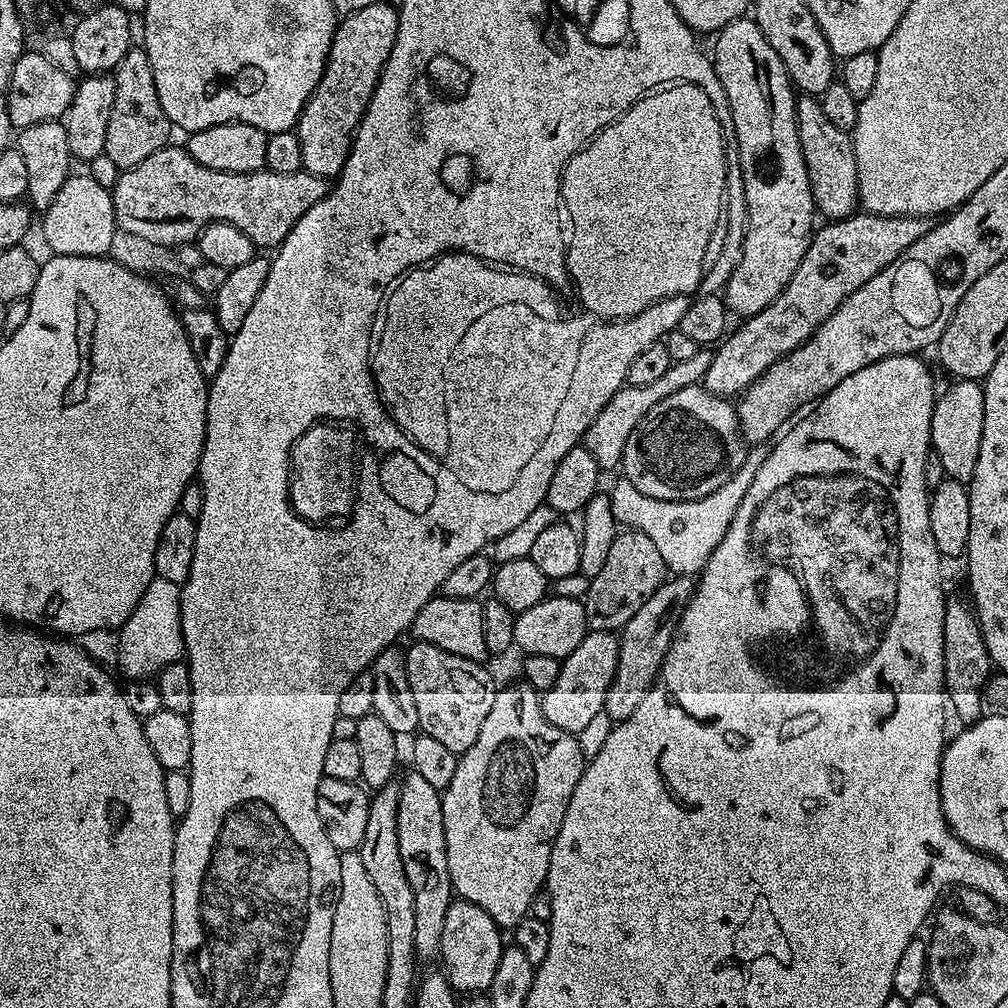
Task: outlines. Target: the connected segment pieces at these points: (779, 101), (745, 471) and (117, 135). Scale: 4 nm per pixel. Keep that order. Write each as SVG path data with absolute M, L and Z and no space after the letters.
M741 18L730 22L715 33L714 40L716 49L711 49L710 59L712 65L716 67L718 82L722 82L722 90L726 90L730 114L734 118L734 130L738 138L738 158L744 175L746 213L744 245L738 254L736 269L729 274L728 281L724 283L722 299L733 317L747 318L770 306L770 302L774 302L774 298L782 294L790 278L794 278L794 270L798 270L802 254L806 254L814 231L812 183L808 177L804 151L798 138L796 125L798 92L792 79L788 77L782 58L774 54L774 46L766 42L762 30L752 18Z
M746 462L726 486L718 486L714 494L706 494L706 498L697 500L655 500L643 496L629 480L620 478L612 488L612 516L624 524L620 526L625 529L646 534L650 542L654 542L658 554L662 554L662 562L669 573L695 577L710 554L714 554L718 542L722 542L746 490L750 490L755 473L756 468Z
M143 46L129 48L114 70L114 79L114 110L110 110L110 123L106 125L104 155L123 170L138 166L142 158L150 158L154 150L165 147L169 143L168 131L173 131L174 125L162 110L162 102L158 102L154 70L150 70L150 58Z

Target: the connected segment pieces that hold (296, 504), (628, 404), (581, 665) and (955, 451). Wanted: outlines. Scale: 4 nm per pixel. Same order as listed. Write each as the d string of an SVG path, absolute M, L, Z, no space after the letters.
M321 422L310 430L306 430L306 434L302 434L292 443L288 498L292 501L294 511L310 524L323 525L325 522L335 521L332 520L335 516L347 517L352 511L354 503L354 452L352 456L352 440L348 436L340 436L340 432L336 428L339 427L328 422Z
M697 350L694 358L688 359L687 362L673 362L666 370L666 374L662 374L662 378L658 378L655 382L650 382L650 386L619 388L614 394L614 398L610 398L610 402L606 402L606 406L600 411L598 418L594 418L594 422L590 422L582 441L582 447L590 450L590 454L594 454L594 462L598 462L598 466L602 470L619 469L626 450L626 438L630 438L634 426L638 426L638 422L642 422L642 418L650 410L650 406L656 406L658 402L662 402L662 398L668 398L670 394L674 394L674 390L682 390L691 384L700 384L711 361L711 351Z
M589 630L584 641L560 665L558 682L543 692L540 698L542 714L558 730L566 730L579 734L594 718L594 714L604 711L606 690L614 678L614 670L618 666L618 646L616 632L594 632Z
M956 380L936 398L932 411L930 434L931 451L938 454L942 470L949 480L967 482L978 466L978 450L982 446L982 422L984 421L984 390L977 381Z

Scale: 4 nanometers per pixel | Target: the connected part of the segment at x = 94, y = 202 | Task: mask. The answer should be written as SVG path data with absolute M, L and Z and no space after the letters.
M72 174L66 182L62 182L62 190L54 194L54 202L50 202L48 209L42 213L42 220L44 240L57 256L108 256L111 253L112 239L118 236L111 191L98 186L98 182L94 182L94 178L87 174Z

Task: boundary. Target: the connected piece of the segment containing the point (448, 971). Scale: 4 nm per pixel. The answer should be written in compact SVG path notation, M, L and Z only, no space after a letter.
M453 899L450 910L446 910L446 923L442 929L442 942L440 943L438 960L439 963L444 963L442 971L447 976L448 983L452 985L457 993L487 993L488 987L493 981L494 970L498 967L498 960L506 947L505 941L500 941L500 936L502 936L501 928L496 925L494 918L490 918L490 914L486 914L486 910L482 910L482 906L478 906L469 900Z

